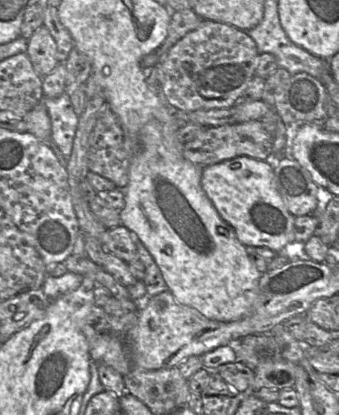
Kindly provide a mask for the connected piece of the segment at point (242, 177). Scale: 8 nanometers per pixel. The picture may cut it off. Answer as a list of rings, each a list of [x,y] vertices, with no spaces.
[[[240,156],[203,167],[201,186],[243,245],[266,247],[278,253],[294,241],[295,216],[289,213],[277,191],[272,162]]]

